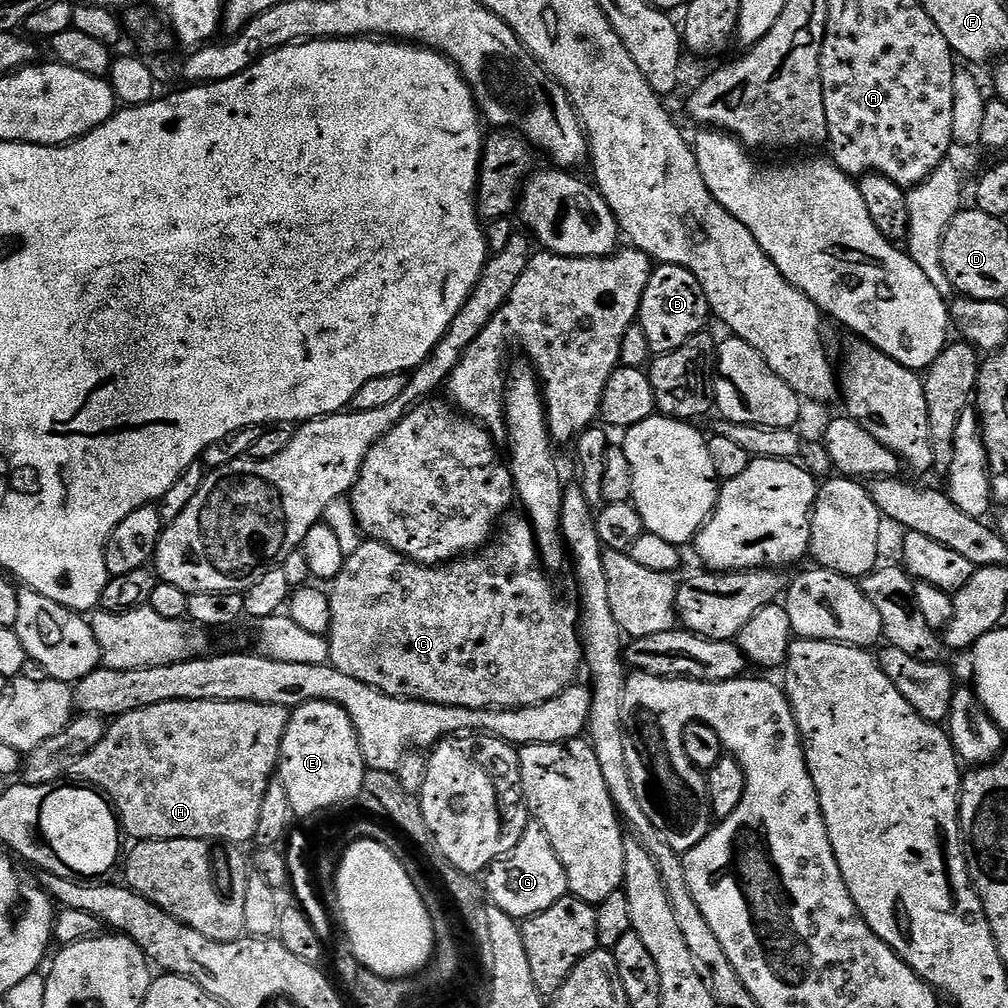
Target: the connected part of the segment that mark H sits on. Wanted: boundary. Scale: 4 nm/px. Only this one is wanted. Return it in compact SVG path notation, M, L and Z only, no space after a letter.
M207 700L206 702L158 702L158 706L146 706L142 710L134 710L125 716L115 717L108 724L106 734L86 758L82 758L74 765L74 772L81 780L94 782L108 795L112 801L123 831L133 837L133 841L141 840L215 840L237 846L247 845L247 840L259 833L258 818L262 810L264 796L268 793L270 781L277 775L280 766L280 747L282 738L286 734L289 709L282 706L266 706L262 702L222 702L221 700Z

